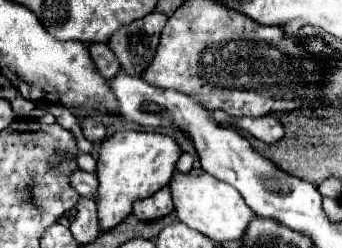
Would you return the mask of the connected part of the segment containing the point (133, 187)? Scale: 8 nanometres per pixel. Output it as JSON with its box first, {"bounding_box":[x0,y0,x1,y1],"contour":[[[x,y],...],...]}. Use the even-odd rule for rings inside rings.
{"bounding_box":[95,131,181,229],"contour":[[[119,131],[107,137],[107,141],[101,143],[95,171],[99,177],[97,209],[101,229],[111,229],[111,225],[117,225],[123,217],[127,217],[127,213],[131,213],[133,201],[145,199],[167,185],[179,157],[181,147],[171,135],[151,131]]]}

